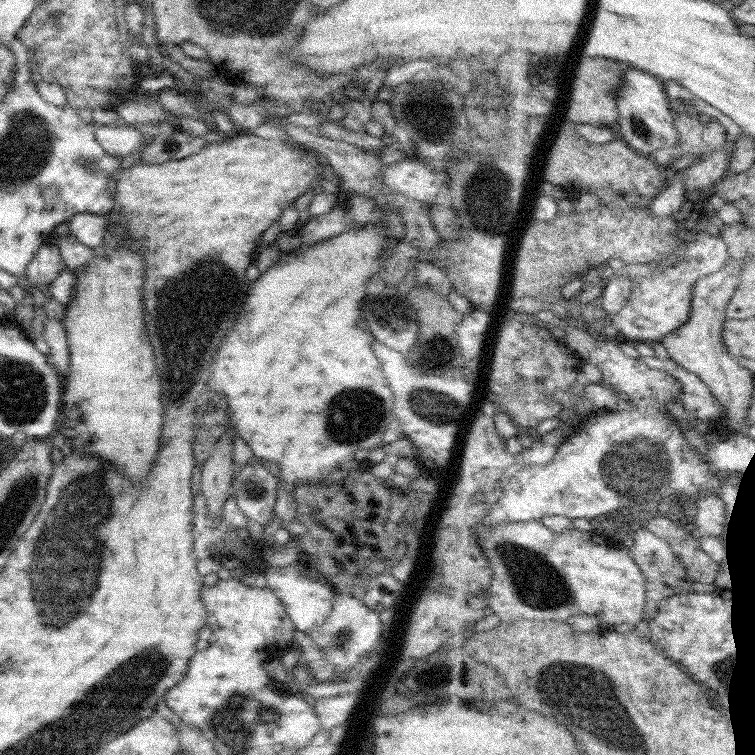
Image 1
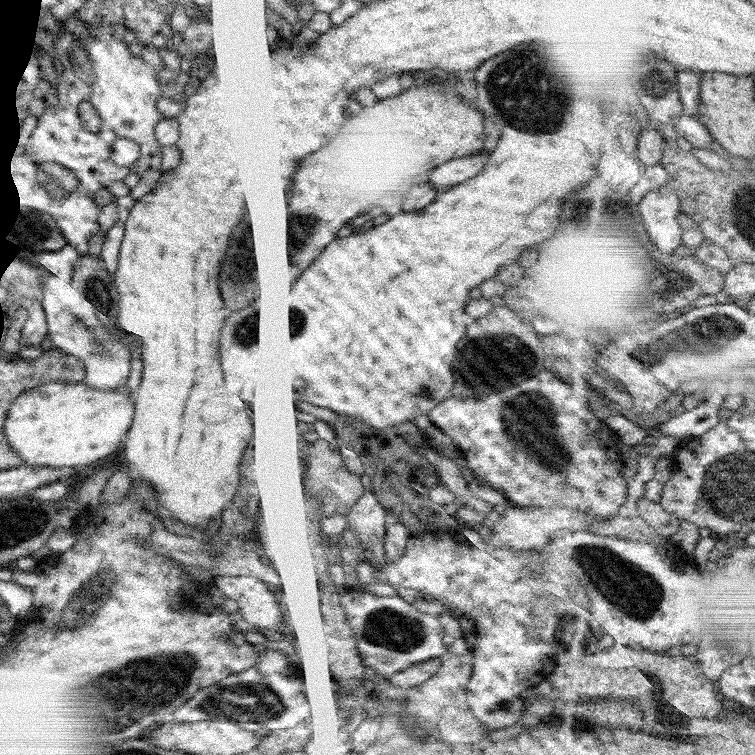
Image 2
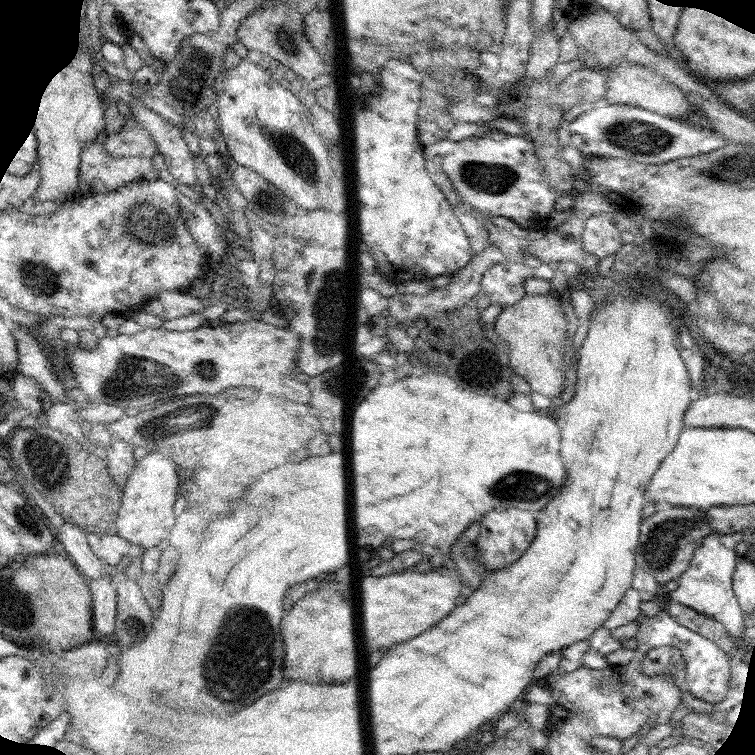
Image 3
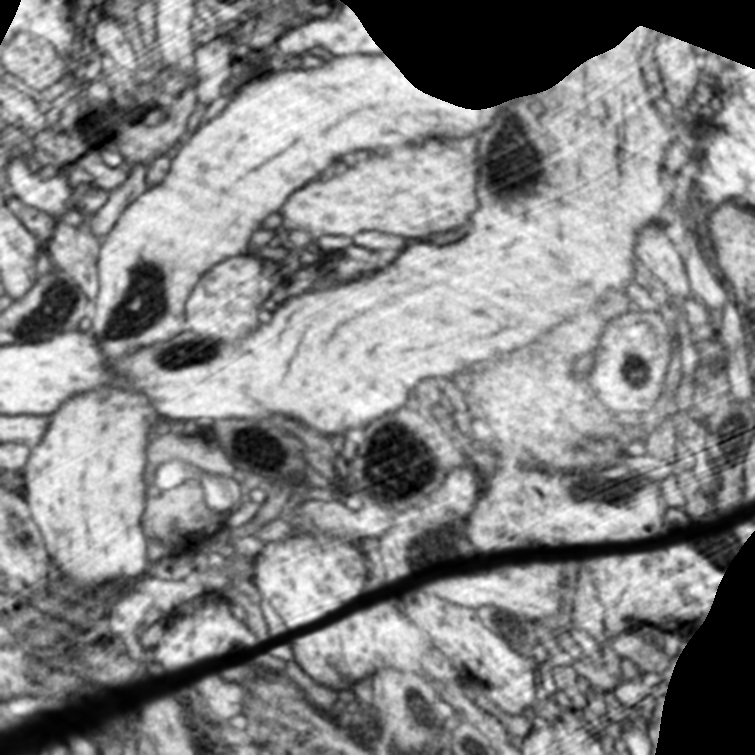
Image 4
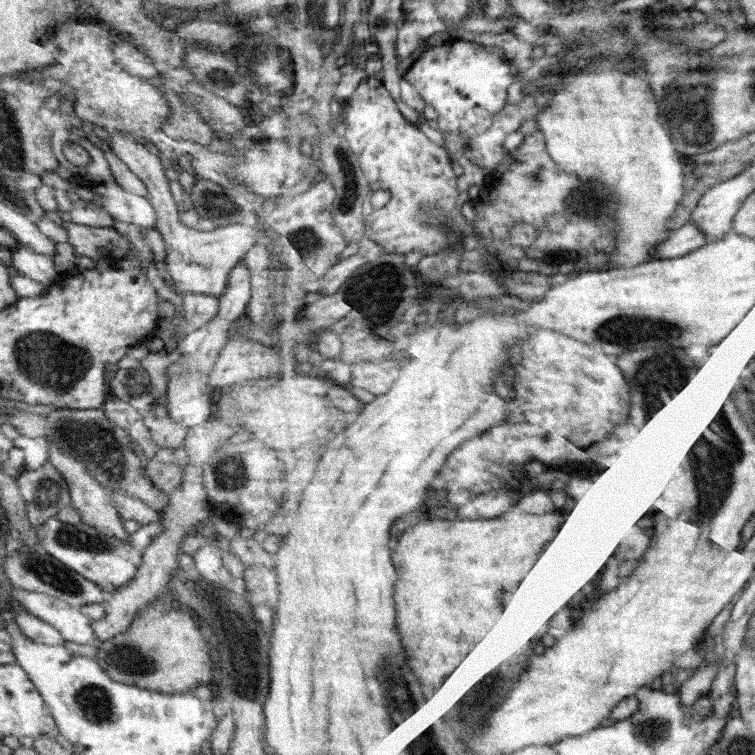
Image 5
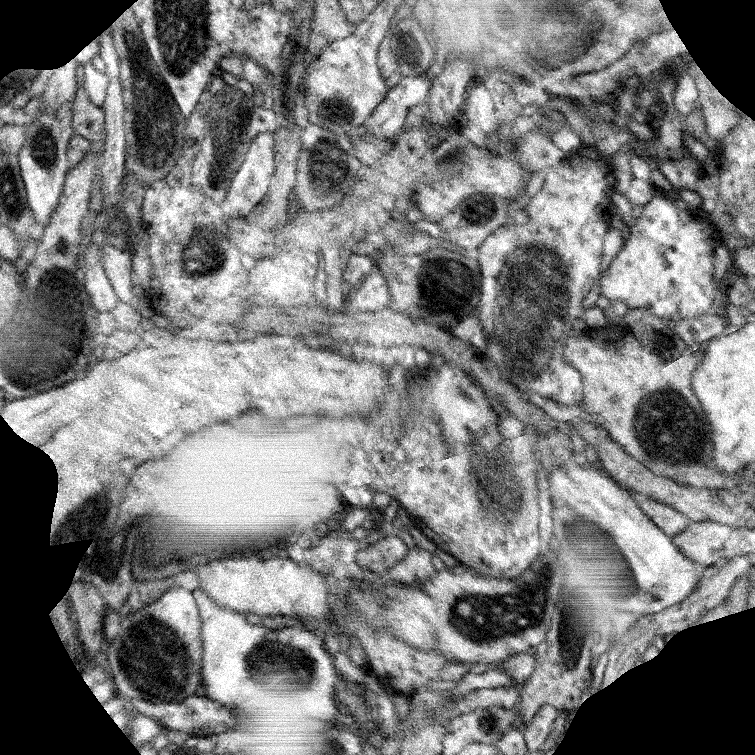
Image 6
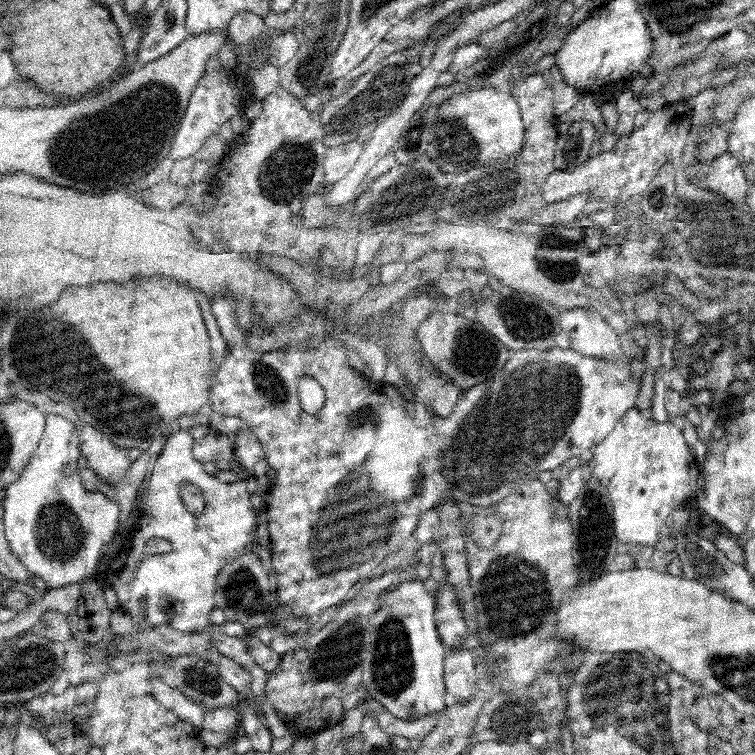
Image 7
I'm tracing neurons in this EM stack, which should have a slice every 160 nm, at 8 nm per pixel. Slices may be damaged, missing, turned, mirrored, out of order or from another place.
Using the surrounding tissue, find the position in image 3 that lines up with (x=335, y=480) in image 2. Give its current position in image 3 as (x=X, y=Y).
(x=525, y=340)

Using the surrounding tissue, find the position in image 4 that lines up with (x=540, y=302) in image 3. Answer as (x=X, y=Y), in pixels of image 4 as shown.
(x=195, y=523)

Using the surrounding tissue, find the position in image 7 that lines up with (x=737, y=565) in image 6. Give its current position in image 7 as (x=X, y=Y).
(x=489, y=739)

